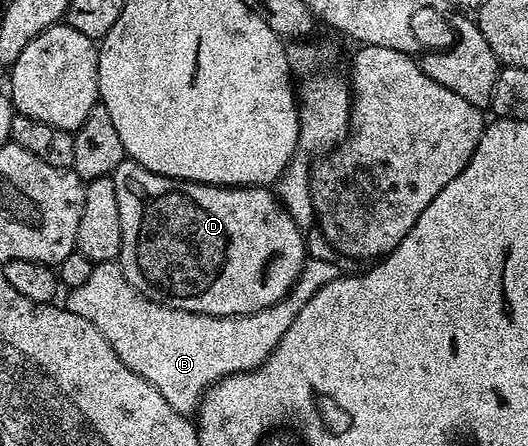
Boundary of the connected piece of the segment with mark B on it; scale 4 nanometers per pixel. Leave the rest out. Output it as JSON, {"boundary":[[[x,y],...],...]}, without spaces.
{"boundary":[[[310,256],[302,265],[300,276],[294,281],[290,293],[276,304],[260,308],[260,312],[251,314],[212,316],[184,312],[180,308],[148,300],[148,296],[144,296],[139,290],[132,288],[132,284],[128,284],[117,261],[99,262],[92,268],[92,276],[88,276],[85,284],[69,287],[67,294],[70,295],[64,299],[64,305],[76,316],[84,316],[88,324],[93,324],[100,331],[100,336],[104,336],[104,340],[112,344],[112,352],[116,352],[116,356],[120,356],[120,360],[128,364],[132,372],[136,372],[136,376],[148,380],[148,384],[152,384],[152,388],[156,388],[156,392],[160,392],[160,396],[164,396],[164,400],[168,400],[168,404],[172,404],[176,412],[190,416],[197,411],[206,391],[215,386],[221,378],[226,378],[230,374],[242,374],[246,370],[255,370],[257,366],[264,364],[264,360],[268,360],[268,356],[280,344],[288,328],[292,328],[292,322],[296,320],[304,304],[308,304],[308,300],[312,300],[312,296],[316,296],[316,292],[324,288],[324,284],[339,277],[340,270],[337,270],[328,259]]]}

